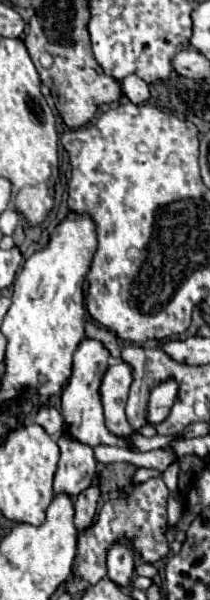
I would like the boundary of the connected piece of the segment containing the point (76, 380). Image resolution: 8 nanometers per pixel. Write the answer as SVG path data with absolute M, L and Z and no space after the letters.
M86 337L78 345L78 349L74 353L72 377L62 393L64 423L72 423L72 435L76 435L76 439L80 439L82 443L88 443L90 447L104 443L104 445L116 445L116 447L131 449L127 439L114 437L104 425L104 409L102 409L102 401L100 401L100 383L102 383L102 377L108 369L108 361L110 361L110 353L102 345L102 341Z

